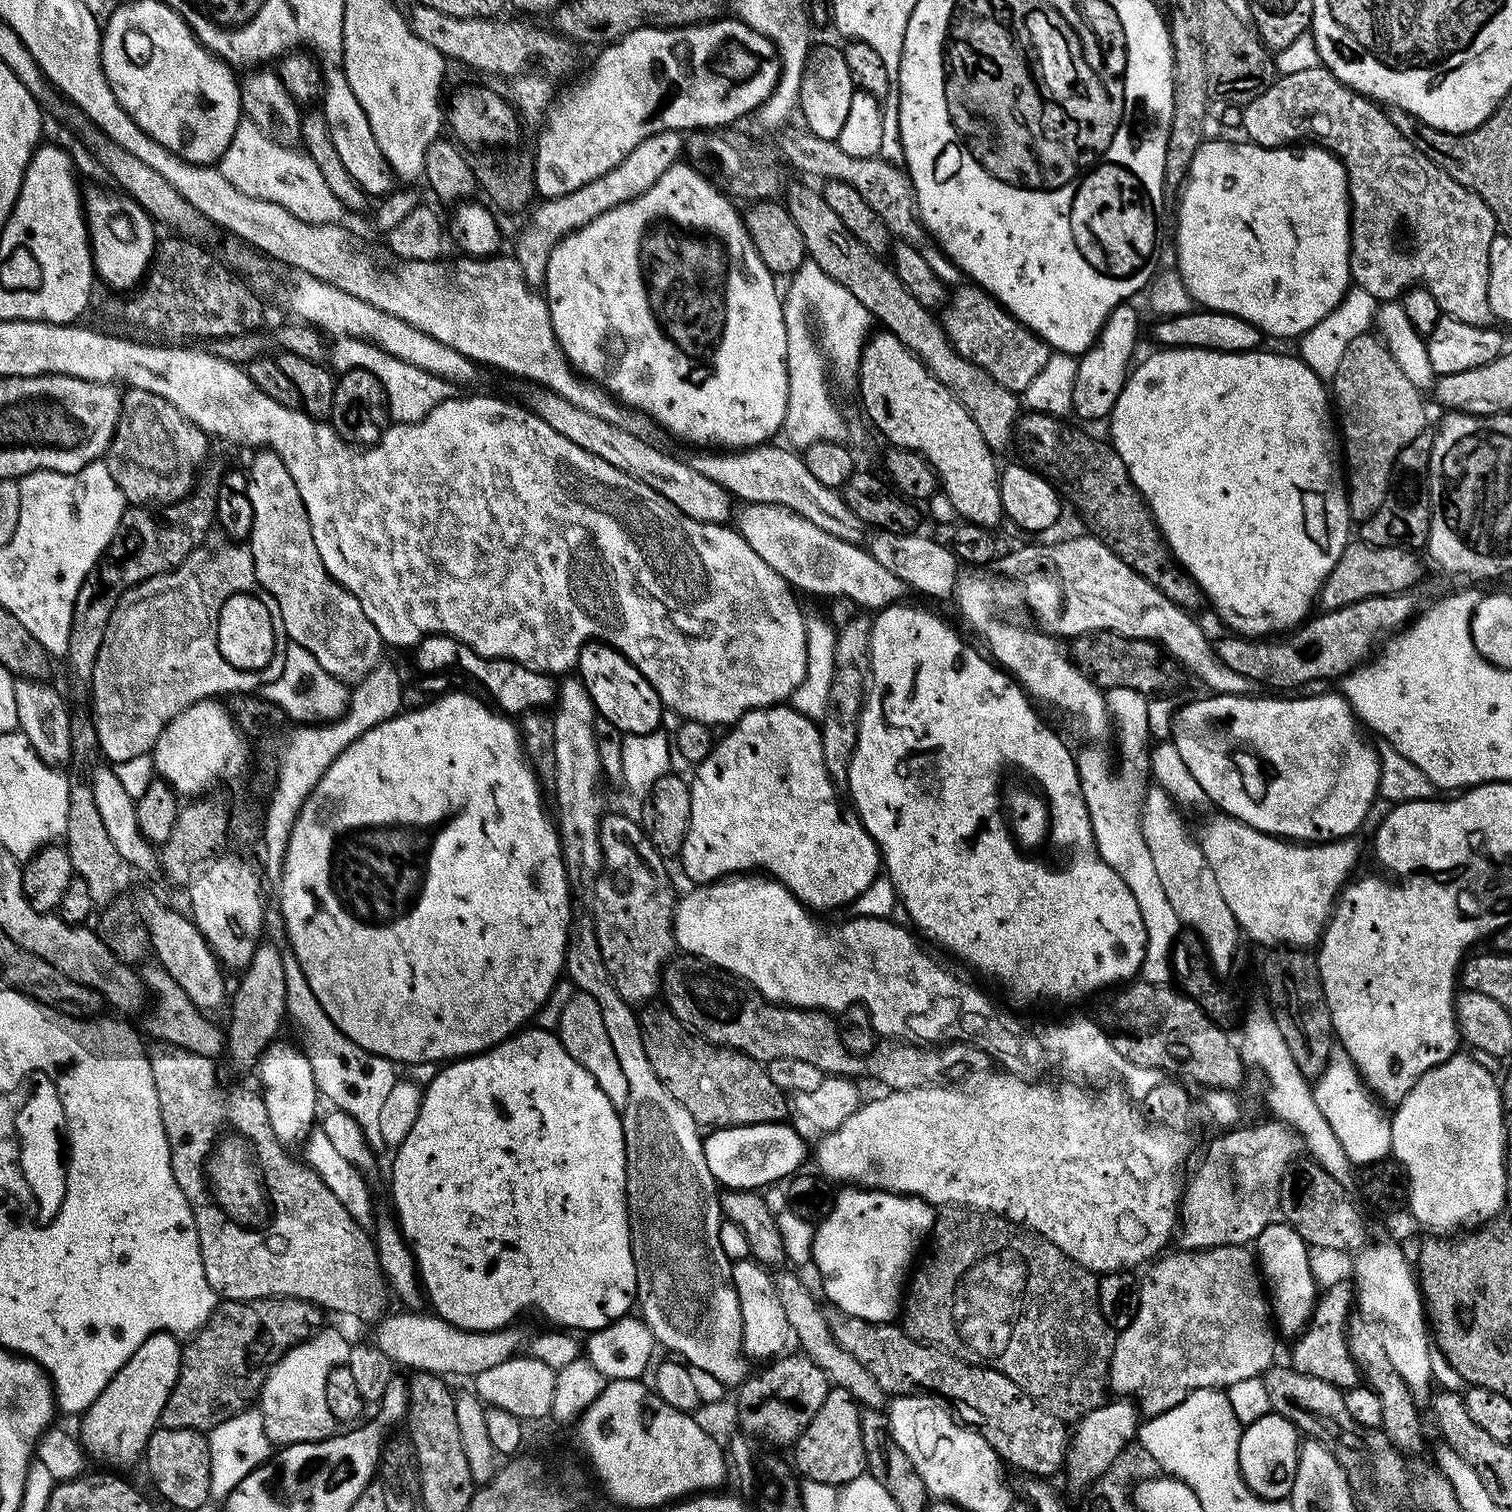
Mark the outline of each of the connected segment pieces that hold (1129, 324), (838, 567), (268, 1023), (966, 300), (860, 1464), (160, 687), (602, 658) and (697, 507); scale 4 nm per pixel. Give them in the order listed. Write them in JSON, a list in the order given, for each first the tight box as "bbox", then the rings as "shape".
[{"bbox":[1074,303,1140,420],"shape":[[[1131,303],[1119,304],[1106,318],[1098,338],[1078,359],[1078,378],[1074,378],[1075,419],[1100,420],[1111,417],[1114,406],[1118,402],[1118,394],[1122,394],[1124,384],[1128,380],[1130,363],[1128,359],[1136,352],[1136,339],[1140,336],[1140,320],[1132,309]]]},{"bbox":[734,504,906,610],"shape":[[[744,504],[741,509],[740,517],[734,520],[736,531],[750,542],[750,550],[754,550],[770,570],[778,570],[793,589],[823,598],[845,596],[864,610],[887,608],[905,599],[906,585],[902,578],[894,578],[867,547],[834,538],[834,534],[818,530],[814,522],[806,522],[806,518],[777,504]]]},{"bbox":[226,942,290,1068],"shape":[[[268,942],[261,943],[254,958],[248,964],[246,974],[236,988],[236,997],[231,997],[232,1017],[226,1026],[226,1055],[236,1068],[257,1067],[259,1058],[273,1043],[284,1024],[284,1015],[290,1009],[286,1002],[286,970],[282,970],[281,949]]]},{"bbox":[938,282,1050,394],"shape":[[[964,282],[953,292],[951,289],[946,303],[939,309],[938,319],[954,350],[974,362],[974,366],[982,366],[982,370],[986,370],[994,382],[1002,382],[1006,390],[1023,394],[1042,366],[1046,366],[1050,349],[1044,339],[1021,320],[1015,320],[990,293],[971,282]]]},{"bbox":[794,1387,865,1486],"shape":[[[829,1387],[826,1398],[822,1398],[822,1406],[818,1406],[818,1414],[810,1418],[810,1426],[802,1430],[794,1445],[796,1451],[794,1468],[803,1479],[841,1486],[865,1475],[861,1411],[861,1405],[857,1404],[850,1390]]]},{"bbox":[90,538,290,765],"shape":[[[227,538],[209,539],[200,545],[170,572],[150,578],[146,582],[136,584],[122,594],[120,601],[110,614],[110,622],[106,626],[106,638],[102,638],[102,650],[98,650],[98,658],[94,662],[94,674],[90,681],[92,687],[91,715],[96,721],[100,751],[105,761],[113,765],[126,762],[127,759],[151,753],[152,747],[158,742],[162,730],[182,710],[199,700],[209,698],[224,698],[229,694],[252,694],[263,689],[265,684],[274,682],[278,674],[282,674],[282,666],[286,662],[286,650],[290,643],[286,634],[286,626],[282,626],[282,610],[278,610],[278,602],[258,582],[254,570],[252,549],[247,543],[229,540]]]},{"bbox":[576,642,665,736],"shape":[[[589,642],[580,647],[580,657],[576,663],[580,681],[586,686],[586,690],[592,699],[601,721],[609,720],[620,734],[637,736],[638,734],[650,734],[661,727],[664,719],[665,707],[660,703],[660,695],[650,686],[650,682],[629,660],[622,655],[617,648],[599,642]]]},{"bbox":[527,386,730,524],"shape":[[[532,386],[528,388],[527,407],[550,430],[562,434],[562,438],[570,438],[574,446],[582,446],[582,450],[587,450],[589,454],[594,454],[594,458],[602,458],[602,462],[610,462],[614,470],[622,470],[622,474],[630,474],[638,482],[650,486],[650,490],[658,490],[666,502],[674,502],[686,518],[694,518],[703,524],[728,524],[728,503],[730,497],[725,488],[718,486],[718,482],[710,482],[706,474],[698,474],[683,459],[671,456],[668,452],[663,452],[660,448],[655,448],[652,440],[643,440],[628,430],[622,430],[620,426],[614,426],[606,422],[606,418],[597,418],[587,410],[578,410],[574,402],[566,402],[558,394],[554,394],[548,388]]]}]

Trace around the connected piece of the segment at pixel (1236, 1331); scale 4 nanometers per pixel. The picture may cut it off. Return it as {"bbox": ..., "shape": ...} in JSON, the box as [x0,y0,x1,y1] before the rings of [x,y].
{"bbox":[1108,1244,1278,1417],"shape":[[[1227,1244],[1203,1250],[1175,1251],[1147,1265],[1148,1273],[1138,1280],[1140,1303],[1137,1312],[1128,1326],[1119,1329],[1112,1345],[1108,1371],[1111,1391],[1117,1397],[1135,1401],[1145,1417],[1157,1416],[1178,1406],[1178,1402],[1199,1388],[1224,1390],[1240,1379],[1255,1377],[1273,1363],[1272,1355],[1278,1341],[1262,1272],[1257,1257],[1247,1247]]]}

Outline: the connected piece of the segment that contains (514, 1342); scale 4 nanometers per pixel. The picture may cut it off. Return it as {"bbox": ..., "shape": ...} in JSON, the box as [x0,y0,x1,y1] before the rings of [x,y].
{"bbox":[374,1310,520,1378],"shape":[[[401,1310],[385,1315],[383,1319],[375,1325],[376,1337],[374,1343],[378,1350],[382,1350],[386,1357],[392,1360],[393,1365],[404,1368],[412,1368],[416,1372],[435,1372],[445,1374],[449,1372],[452,1376],[468,1376],[475,1378],[482,1374],[482,1370],[490,1370],[490,1366],[498,1366],[498,1362],[506,1362],[517,1351],[520,1344],[520,1336],[515,1332],[515,1327],[497,1328],[494,1332],[467,1332],[461,1328],[455,1328],[453,1324],[448,1324],[435,1314],[423,1316],[423,1311]]]}

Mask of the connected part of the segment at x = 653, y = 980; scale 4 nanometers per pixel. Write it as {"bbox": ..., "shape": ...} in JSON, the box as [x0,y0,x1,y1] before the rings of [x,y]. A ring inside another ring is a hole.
{"bbox":[590,812,678,1006],"shape":[[[611,812],[600,818],[604,868],[596,880],[590,907],[608,977],[626,1003],[639,1006],[661,991],[664,966],[673,959],[672,916],[678,891],[664,865],[665,857],[656,853],[639,823],[633,817]]]}

